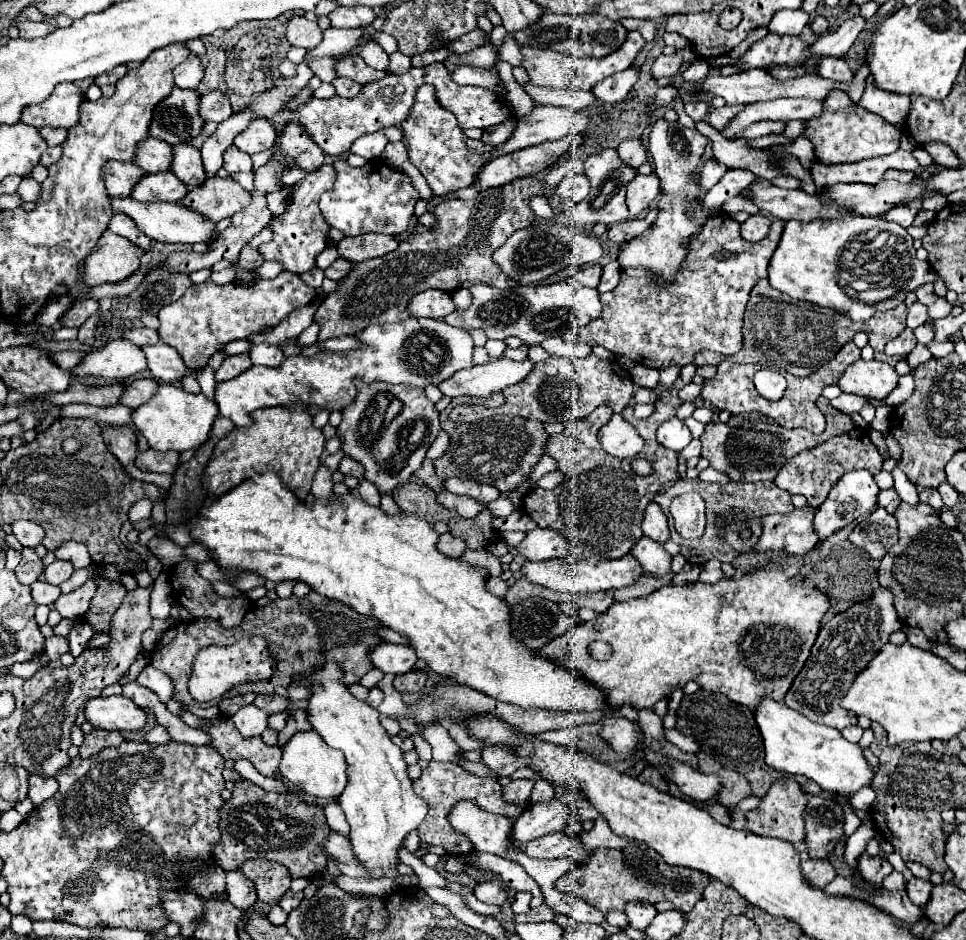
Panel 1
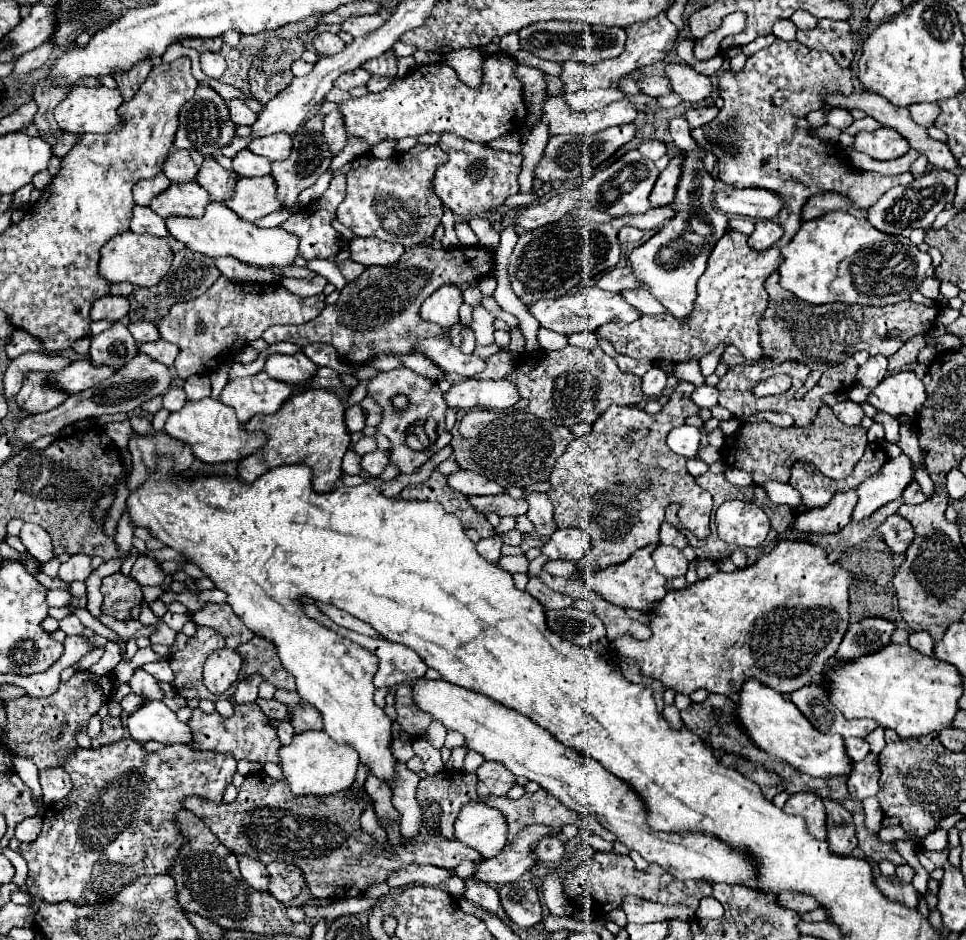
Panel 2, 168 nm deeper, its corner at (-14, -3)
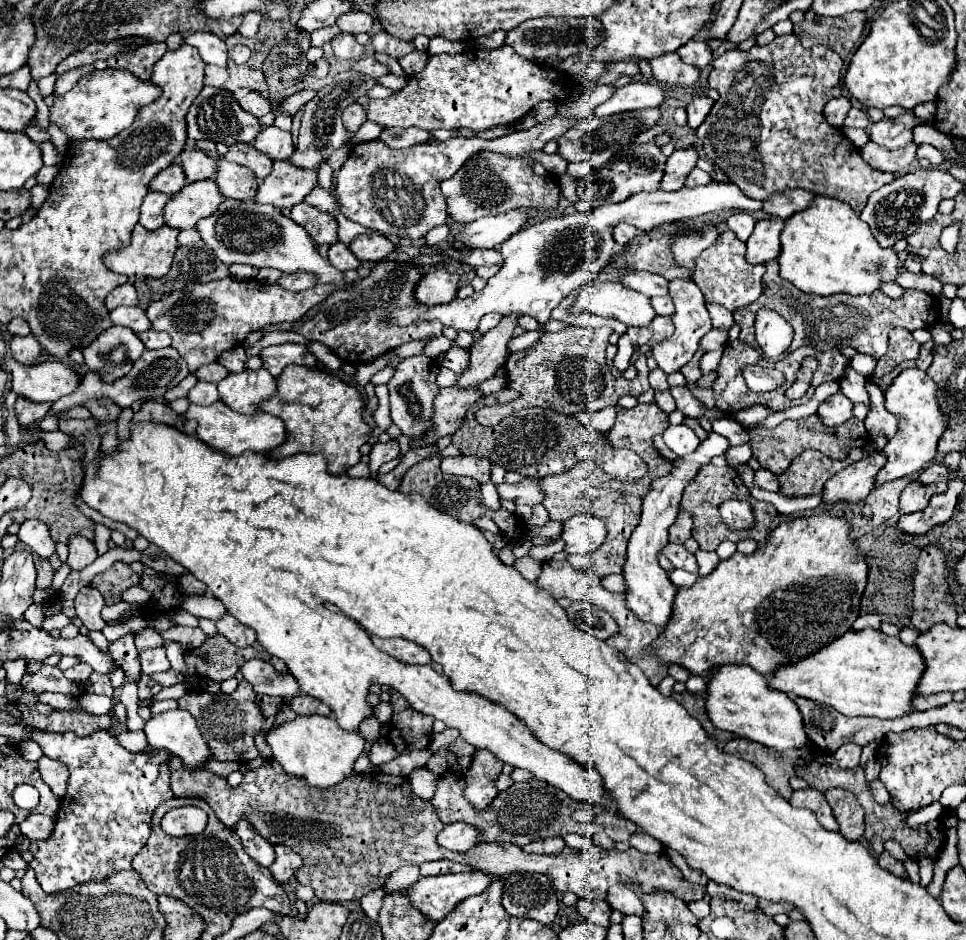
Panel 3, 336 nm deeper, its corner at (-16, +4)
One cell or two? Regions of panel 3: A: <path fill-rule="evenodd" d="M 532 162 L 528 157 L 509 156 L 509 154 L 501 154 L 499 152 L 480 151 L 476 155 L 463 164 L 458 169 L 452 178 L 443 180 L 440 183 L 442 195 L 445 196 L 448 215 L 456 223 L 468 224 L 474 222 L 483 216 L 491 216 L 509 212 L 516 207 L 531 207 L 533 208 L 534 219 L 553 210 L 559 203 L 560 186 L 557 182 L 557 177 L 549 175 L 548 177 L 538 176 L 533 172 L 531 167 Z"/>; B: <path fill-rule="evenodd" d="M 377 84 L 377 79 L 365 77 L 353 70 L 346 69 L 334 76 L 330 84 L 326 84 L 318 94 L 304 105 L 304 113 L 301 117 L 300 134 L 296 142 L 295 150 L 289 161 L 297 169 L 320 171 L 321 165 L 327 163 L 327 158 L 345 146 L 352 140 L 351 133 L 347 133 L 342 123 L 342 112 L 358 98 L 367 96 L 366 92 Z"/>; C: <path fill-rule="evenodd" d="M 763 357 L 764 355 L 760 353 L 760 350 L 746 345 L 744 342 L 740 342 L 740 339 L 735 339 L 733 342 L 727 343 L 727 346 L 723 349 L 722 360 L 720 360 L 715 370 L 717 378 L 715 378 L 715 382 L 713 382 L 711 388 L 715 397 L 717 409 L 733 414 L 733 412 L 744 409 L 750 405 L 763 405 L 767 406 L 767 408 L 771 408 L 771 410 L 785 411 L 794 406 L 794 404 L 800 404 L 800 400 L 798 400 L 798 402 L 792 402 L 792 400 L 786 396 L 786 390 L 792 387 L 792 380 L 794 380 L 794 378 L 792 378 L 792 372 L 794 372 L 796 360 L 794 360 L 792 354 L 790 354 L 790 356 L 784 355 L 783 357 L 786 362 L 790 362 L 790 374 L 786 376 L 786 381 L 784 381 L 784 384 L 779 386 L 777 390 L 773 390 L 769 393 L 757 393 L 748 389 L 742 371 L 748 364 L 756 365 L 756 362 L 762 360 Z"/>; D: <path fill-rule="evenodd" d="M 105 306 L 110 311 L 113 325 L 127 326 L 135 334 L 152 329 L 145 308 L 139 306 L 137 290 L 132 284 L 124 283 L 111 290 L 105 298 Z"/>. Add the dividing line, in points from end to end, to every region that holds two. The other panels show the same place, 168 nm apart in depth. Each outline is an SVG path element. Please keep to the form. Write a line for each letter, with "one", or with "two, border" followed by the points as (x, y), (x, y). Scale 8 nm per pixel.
A: one
B: one
C: one
D: two, border (138, 305), (119, 305), (110, 311)

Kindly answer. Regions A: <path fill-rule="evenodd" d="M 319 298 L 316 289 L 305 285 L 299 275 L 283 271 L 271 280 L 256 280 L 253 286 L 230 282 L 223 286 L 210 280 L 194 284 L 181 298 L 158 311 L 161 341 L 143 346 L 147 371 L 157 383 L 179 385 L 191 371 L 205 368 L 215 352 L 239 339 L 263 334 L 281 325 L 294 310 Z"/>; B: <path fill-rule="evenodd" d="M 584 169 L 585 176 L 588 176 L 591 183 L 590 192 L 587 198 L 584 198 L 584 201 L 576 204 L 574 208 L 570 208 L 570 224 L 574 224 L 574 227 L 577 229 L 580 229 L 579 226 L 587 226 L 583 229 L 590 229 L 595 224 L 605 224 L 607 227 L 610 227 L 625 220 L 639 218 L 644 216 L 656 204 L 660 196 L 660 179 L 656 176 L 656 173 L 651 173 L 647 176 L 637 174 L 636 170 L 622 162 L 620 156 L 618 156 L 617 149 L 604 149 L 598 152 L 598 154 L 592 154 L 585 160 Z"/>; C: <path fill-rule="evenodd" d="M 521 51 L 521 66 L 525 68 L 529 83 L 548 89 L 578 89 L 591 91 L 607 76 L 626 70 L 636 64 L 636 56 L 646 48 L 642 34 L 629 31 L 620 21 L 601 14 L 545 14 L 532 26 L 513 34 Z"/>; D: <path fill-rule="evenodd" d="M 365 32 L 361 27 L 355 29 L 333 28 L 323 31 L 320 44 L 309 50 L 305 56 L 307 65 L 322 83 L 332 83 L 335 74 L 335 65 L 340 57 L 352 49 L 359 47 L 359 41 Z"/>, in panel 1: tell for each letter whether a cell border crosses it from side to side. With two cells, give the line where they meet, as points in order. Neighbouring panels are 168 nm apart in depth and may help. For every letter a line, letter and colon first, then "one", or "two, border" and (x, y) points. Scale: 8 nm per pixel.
A: two, border (160, 341), (173, 347), (190, 371)
B: two, border (637, 174), (626, 185), (625, 203), (631, 218)
C: two, border (628, 30), (623, 44), (601, 57), (577, 57), (549, 48), (525, 44), (519, 45)
D: two, border (307, 54), (310, 56), (332, 56), (334, 58)

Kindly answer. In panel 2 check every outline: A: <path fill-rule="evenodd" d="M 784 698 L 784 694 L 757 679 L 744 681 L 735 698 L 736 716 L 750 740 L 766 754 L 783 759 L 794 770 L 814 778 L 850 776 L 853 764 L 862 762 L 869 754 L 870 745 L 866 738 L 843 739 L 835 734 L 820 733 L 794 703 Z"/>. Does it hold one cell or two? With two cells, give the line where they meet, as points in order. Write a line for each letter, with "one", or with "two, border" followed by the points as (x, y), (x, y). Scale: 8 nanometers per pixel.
A: two, border (844, 739), (845, 753), (853, 763)

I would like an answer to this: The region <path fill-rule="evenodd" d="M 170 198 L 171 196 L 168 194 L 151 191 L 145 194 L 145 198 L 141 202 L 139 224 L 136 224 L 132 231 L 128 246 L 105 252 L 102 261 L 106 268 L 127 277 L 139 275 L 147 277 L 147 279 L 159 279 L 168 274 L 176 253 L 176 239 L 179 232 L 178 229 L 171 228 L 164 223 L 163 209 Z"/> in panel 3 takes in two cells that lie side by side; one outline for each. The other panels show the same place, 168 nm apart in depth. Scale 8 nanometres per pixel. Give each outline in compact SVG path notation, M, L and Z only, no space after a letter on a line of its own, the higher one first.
M148 191L141 202L139 224L145 230L158 230L165 225L163 209L171 198L168 194L161 194Z
M136 224L132 231L131 239L128 246L118 250L109 250L103 255L102 261L104 266L112 272L124 276L139 275L147 279L159 279L170 271L173 263L173 257L177 249L177 237L179 230L164 225L158 230L145 230L140 224Z

